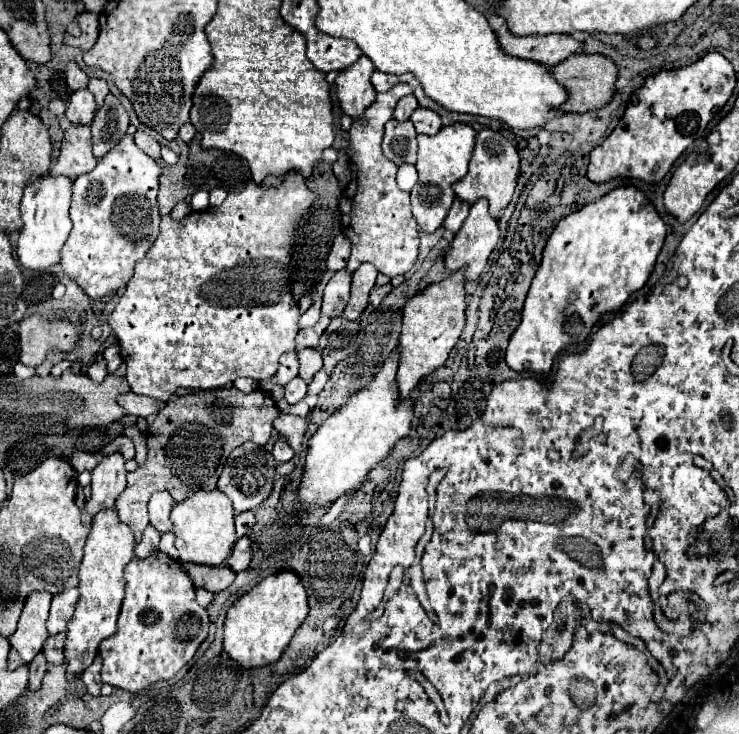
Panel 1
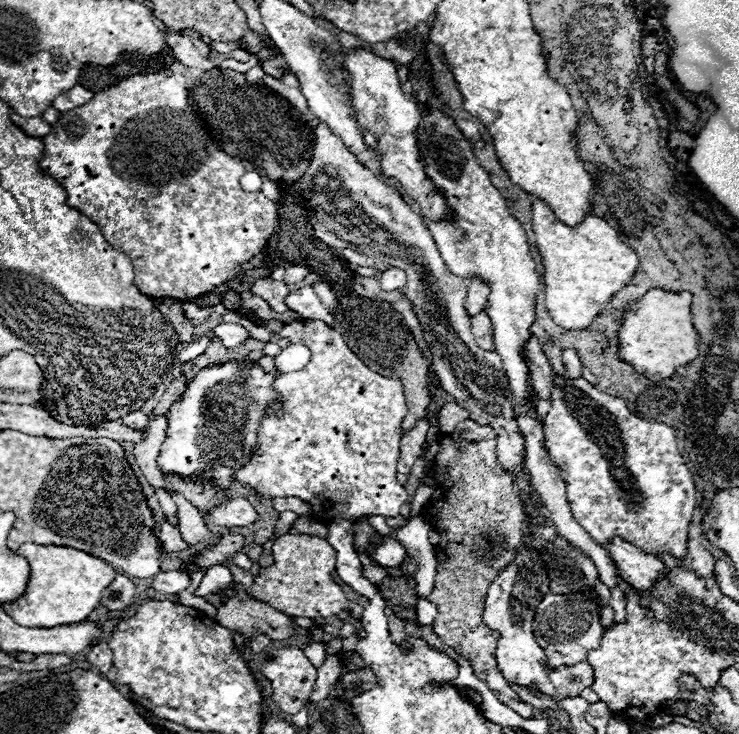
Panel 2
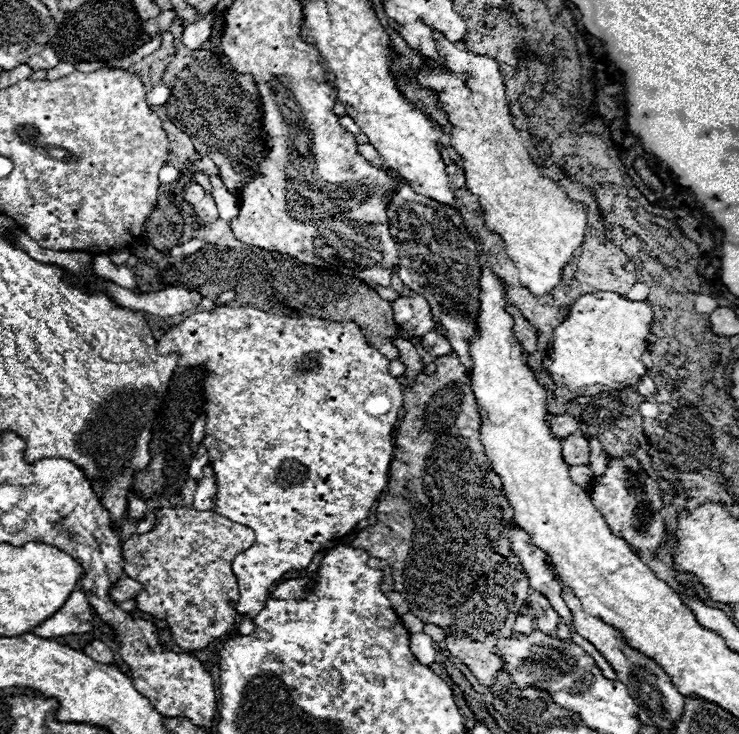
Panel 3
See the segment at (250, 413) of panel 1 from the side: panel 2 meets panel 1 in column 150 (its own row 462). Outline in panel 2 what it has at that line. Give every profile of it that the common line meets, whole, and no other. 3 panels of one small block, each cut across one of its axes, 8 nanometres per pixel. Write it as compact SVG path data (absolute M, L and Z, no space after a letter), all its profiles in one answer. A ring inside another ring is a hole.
M444 434L434 444L430 444L424 454L426 468L420 478L420 484L432 488L432 498L424 504L424 510L440 510L440 514L430 524L432 530L440 536L440 542L436 544L438 574L434 578L434 588L426 598L438 608L438 616L432 626L442 644L464 656L472 664L476 678L486 682L486 686L502 704L512 708L522 718L532 718L532 706L535 709L558 710L558 704L547 696L537 697L528 692L527 688L508 684L504 680L504 676L496 670L494 660L498 634L494 634L482 620L486 592L492 580L500 572L504 572L504 568L512 564L518 554L524 522L519 492L531 485L530 475L525 468L517 475L511 475L498 468L494 448L494 440L466 442L462 448L458 448L452 436Z

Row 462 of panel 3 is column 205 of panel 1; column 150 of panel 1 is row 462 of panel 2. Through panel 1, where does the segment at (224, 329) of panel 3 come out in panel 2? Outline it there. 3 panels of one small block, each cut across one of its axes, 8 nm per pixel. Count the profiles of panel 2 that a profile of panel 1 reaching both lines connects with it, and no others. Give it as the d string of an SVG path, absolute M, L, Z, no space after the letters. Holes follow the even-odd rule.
M298 320L284 324L284 328L270 338L270 342L288 338L292 344L310 348L310 362L290 374L278 374L272 388L282 398L284 416L266 414L258 428L258 448L252 460L236 472L236 480L252 488L258 498L290 498L296 496L312 508L312 518L330 524L336 518L356 522L362 516L398 516L408 494L398 484L396 462L400 456L402 420L406 416L406 398L402 384L396 378L386 378L372 372L344 342L342 334L332 330L322 320Z

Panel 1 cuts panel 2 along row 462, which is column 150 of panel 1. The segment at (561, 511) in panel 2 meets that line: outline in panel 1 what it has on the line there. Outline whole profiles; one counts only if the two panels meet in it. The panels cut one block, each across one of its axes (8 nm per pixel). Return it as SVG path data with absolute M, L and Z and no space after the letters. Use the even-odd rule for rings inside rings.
M148 526L142 534L140 544L136 546L136 558L148 558L150 554L154 554L158 550L158 542L160 542L160 532L156 532L156 528Z

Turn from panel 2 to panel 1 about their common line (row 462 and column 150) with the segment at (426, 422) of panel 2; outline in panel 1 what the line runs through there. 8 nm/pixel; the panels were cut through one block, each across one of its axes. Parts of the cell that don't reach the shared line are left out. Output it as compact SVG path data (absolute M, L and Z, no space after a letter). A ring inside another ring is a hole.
M134 392L120 394L120 396L116 398L116 402L118 402L128 414L142 416L142 418L146 418L146 416L150 416L150 414L154 414L154 412L160 412L160 410L164 408L162 402L152 400L152 398L148 398L148 396L138 396L138 394L134 394Z

